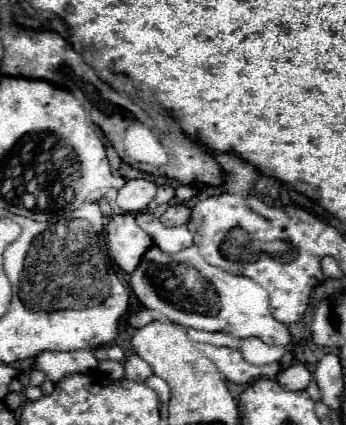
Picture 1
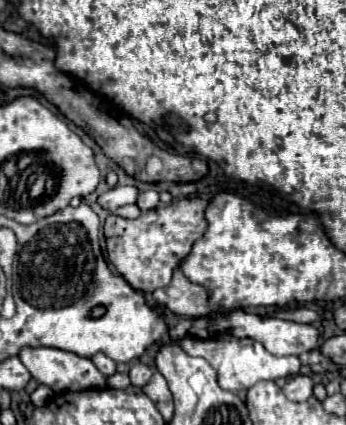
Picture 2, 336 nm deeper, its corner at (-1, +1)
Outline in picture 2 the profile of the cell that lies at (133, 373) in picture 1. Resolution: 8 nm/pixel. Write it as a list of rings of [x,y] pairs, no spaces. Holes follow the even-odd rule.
[[[133,362],[129,376],[131,376],[131,384],[133,386],[145,386],[149,382],[149,378],[153,376],[153,372],[151,372],[151,368],[147,364]]]

